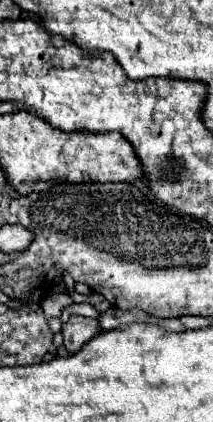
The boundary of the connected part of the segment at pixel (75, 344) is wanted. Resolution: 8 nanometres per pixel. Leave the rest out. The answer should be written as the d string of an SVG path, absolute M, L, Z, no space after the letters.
M72 315L64 327L62 327L62 335L64 335L64 347L70 353L76 353L82 349L84 343L88 343L90 339L94 339L98 333L102 333L98 319L90 319L90 317L80 317L80 315Z

